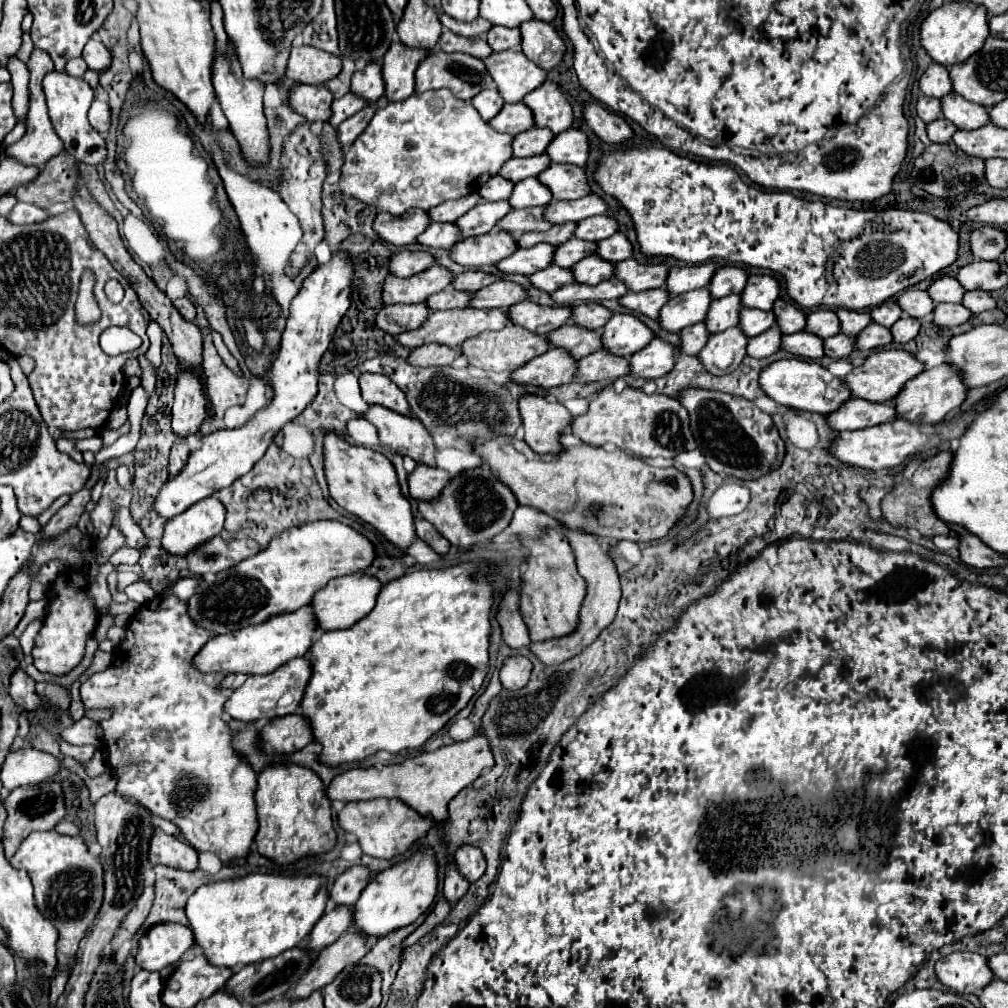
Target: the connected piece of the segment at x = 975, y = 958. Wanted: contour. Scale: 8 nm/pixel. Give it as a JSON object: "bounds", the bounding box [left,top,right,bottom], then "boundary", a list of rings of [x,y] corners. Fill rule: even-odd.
{"bounds":[934,952,994,994],"boundary":[[[954,952],[954,954],[948,954],[948,956],[940,958],[934,964],[934,970],[936,970],[938,980],[946,988],[954,990],[956,994],[978,994],[994,978],[994,974],[988,968],[988,960],[984,956],[980,956],[980,954],[976,954],[976,952]]]}

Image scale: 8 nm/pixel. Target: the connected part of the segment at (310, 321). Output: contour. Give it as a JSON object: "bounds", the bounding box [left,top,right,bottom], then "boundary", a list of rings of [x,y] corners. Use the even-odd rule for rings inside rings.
{"bounds":[154,254,354,518],"boundary":[[[334,254],[328,264],[318,266],[304,280],[298,296],[290,304],[290,316],[286,320],[280,350],[270,366],[270,386],[274,390],[274,398],[266,404],[264,410],[258,410],[254,416],[250,416],[244,426],[234,430],[216,430],[202,438],[200,450],[190,454],[186,468],[162,486],[154,502],[154,510],[160,516],[172,518],[250,472],[252,466],[264,456],[266,448],[272,444],[282,426],[302,414],[304,408],[314,400],[318,392],[320,358],[334,338],[340,318],[350,306],[348,296],[352,274],[354,272],[350,268],[350,260],[346,260],[346,256],[342,254]]]}

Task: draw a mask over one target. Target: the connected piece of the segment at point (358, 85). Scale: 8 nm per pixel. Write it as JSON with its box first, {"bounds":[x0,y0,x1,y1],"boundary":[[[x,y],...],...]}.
{"bounds":[350,64,384,104],"boundary":[[[366,64],[364,70],[356,72],[352,76],[352,88],[350,92],[354,96],[360,96],[366,100],[366,104],[376,104],[378,98],[384,96],[384,84],[382,84],[382,72],[378,64]]]}

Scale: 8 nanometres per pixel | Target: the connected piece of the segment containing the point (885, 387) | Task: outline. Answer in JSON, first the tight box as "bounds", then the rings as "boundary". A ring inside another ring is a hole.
{"bounds":[844,350,924,402],"boundary":[[[882,350],[870,354],[862,366],[854,368],[844,380],[850,386],[852,394],[858,398],[866,398],[870,402],[888,402],[892,400],[908,380],[916,378],[924,370],[924,362],[920,362],[914,354],[906,350]]]}

